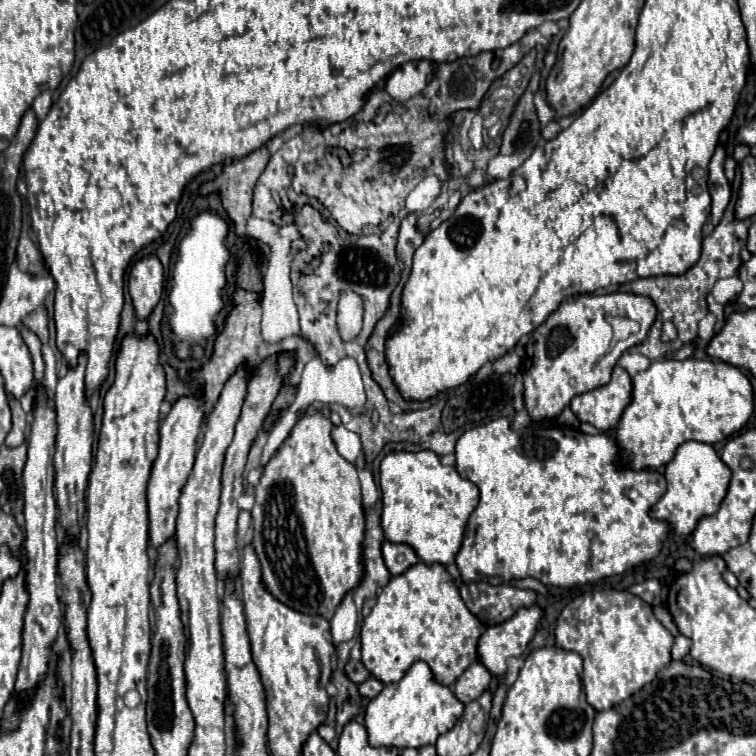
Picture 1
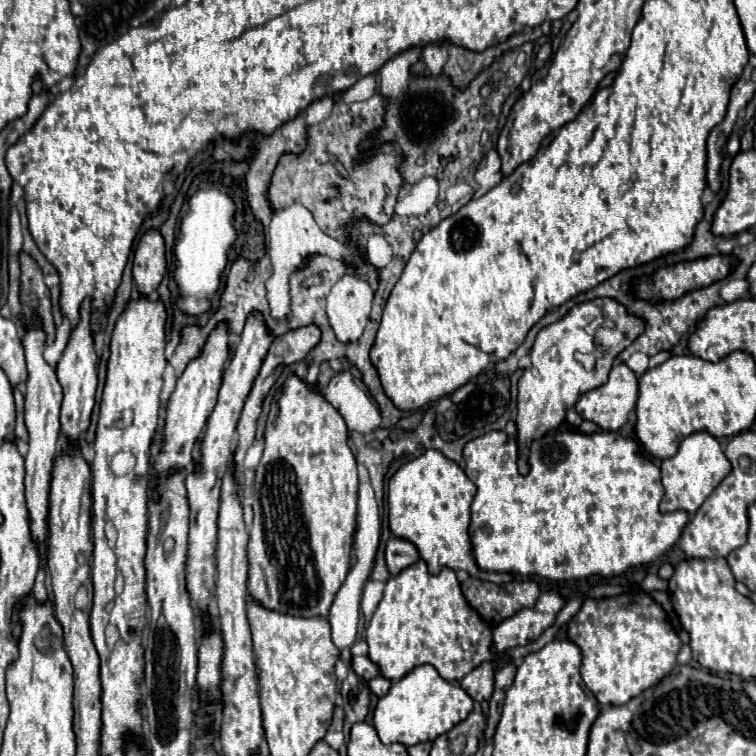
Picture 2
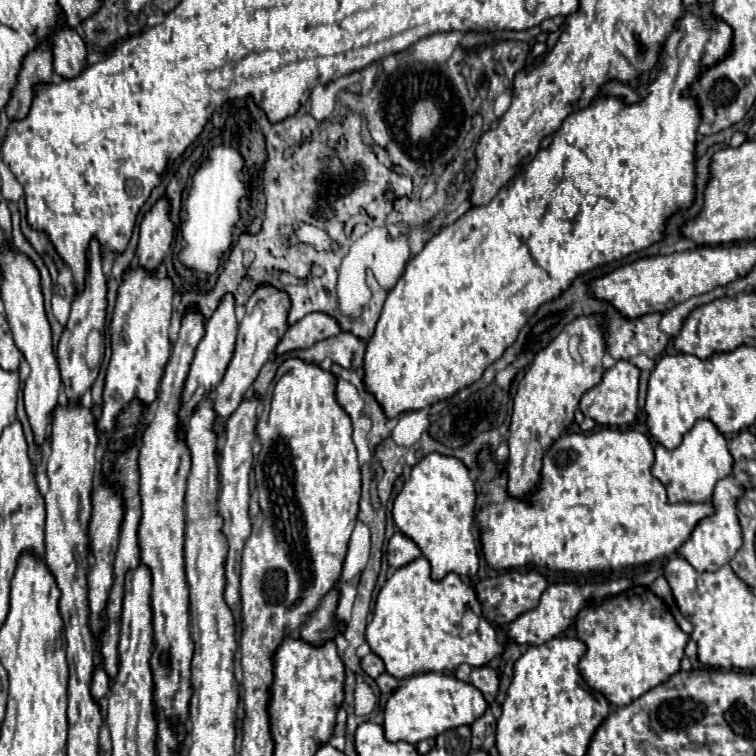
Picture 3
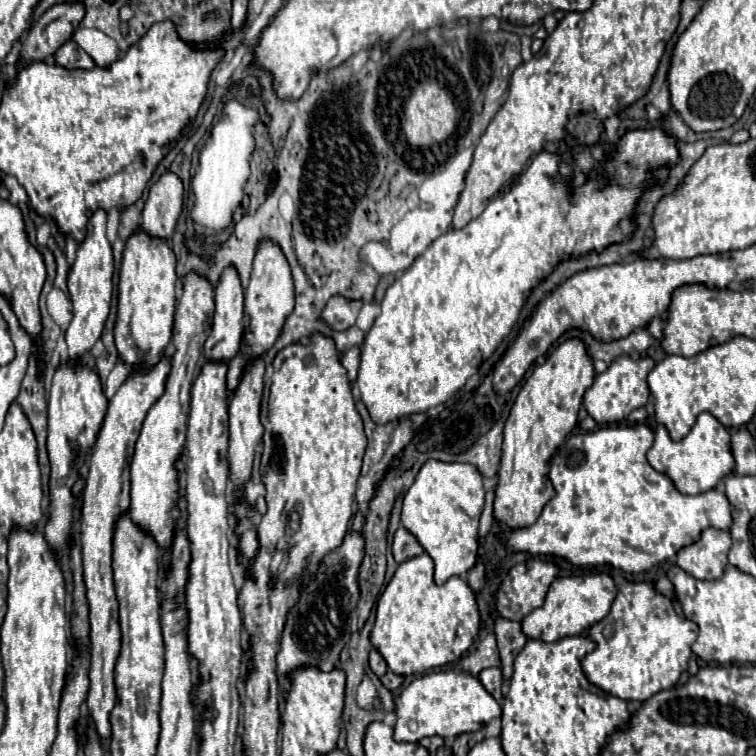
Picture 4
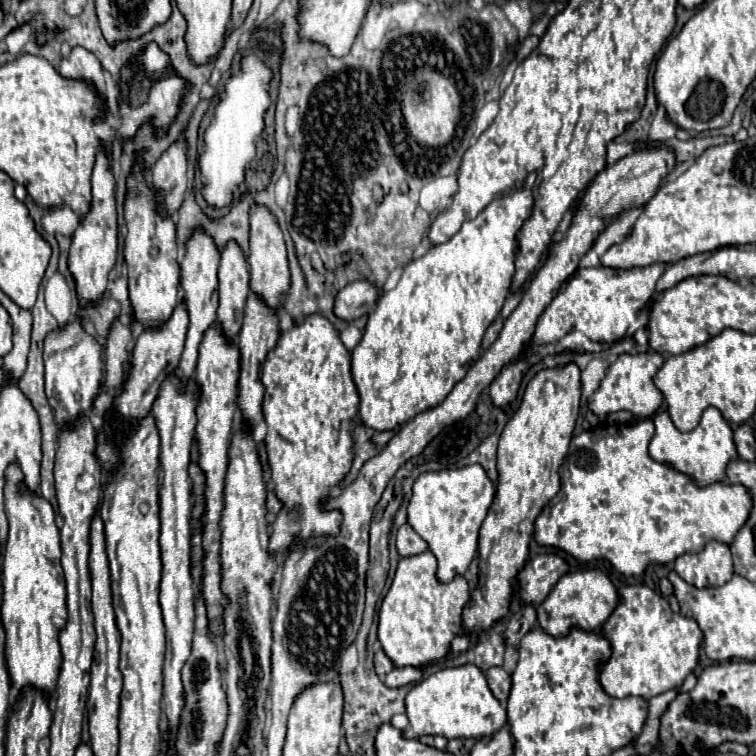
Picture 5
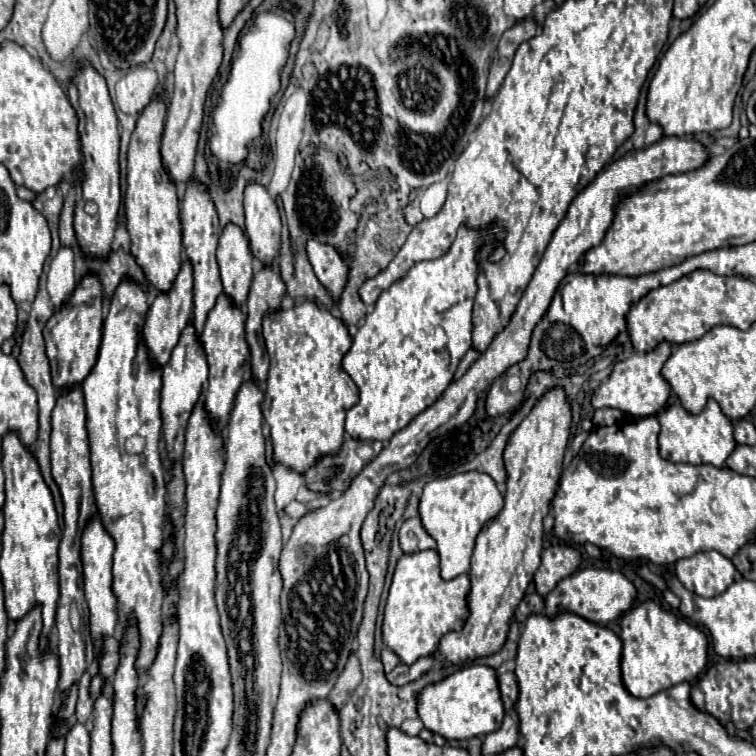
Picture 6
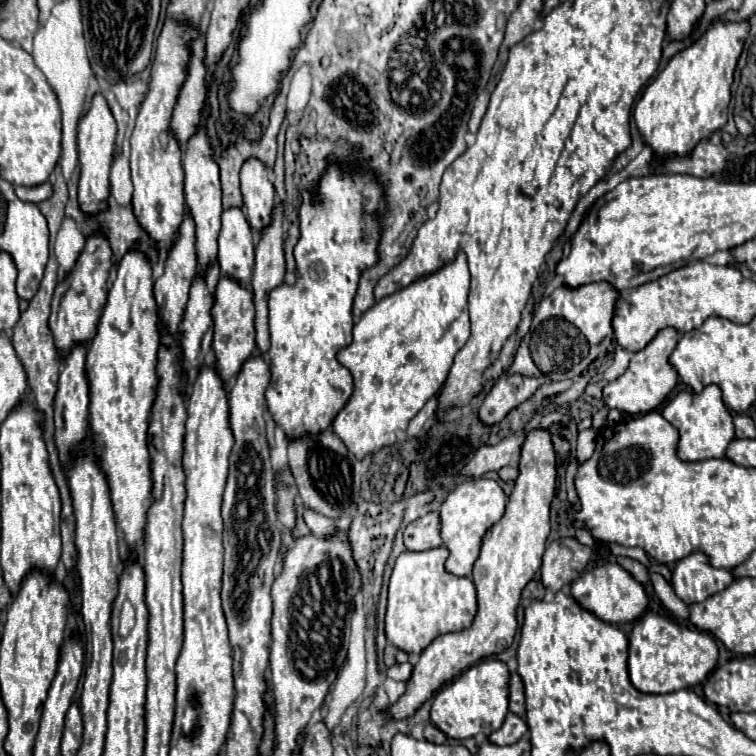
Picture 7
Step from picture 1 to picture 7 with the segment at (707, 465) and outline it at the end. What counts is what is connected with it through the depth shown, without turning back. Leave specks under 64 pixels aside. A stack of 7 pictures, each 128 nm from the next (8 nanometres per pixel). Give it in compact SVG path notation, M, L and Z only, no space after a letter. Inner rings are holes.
M706 386L702 394L690 394L682 390L676 398L672 398L664 408L662 416L678 430L680 440L676 446L676 454L680 460L698 462L708 458L724 458L728 444L734 440L734 424L732 414L722 402L722 394L718 386Z

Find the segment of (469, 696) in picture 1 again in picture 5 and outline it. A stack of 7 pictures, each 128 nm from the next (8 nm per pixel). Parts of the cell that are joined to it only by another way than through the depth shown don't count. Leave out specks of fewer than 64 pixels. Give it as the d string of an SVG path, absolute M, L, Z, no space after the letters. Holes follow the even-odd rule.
M490 668L486 670L486 680L492 690L492 694L498 698L502 706L506 706L506 698L510 692L510 676L504 672L504 668Z

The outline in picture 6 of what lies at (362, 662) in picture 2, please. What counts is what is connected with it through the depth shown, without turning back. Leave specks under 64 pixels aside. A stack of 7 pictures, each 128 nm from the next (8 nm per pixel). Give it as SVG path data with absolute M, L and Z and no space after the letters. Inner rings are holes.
M382 648L382 664L384 664L384 672L390 672L396 664L400 664L400 658L390 648Z

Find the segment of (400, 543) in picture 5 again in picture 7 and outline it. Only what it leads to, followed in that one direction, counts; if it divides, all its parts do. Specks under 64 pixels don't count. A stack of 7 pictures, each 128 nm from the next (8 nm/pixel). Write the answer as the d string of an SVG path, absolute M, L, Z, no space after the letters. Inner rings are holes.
M428 512L426 516L420 516L418 520L410 522L404 530L404 546L406 550L414 552L424 552L442 546L438 512Z

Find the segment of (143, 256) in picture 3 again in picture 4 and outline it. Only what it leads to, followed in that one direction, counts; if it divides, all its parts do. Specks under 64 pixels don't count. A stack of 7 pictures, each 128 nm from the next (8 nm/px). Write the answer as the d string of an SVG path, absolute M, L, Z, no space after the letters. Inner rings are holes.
M166 172L152 188L142 212L142 230L148 236L170 240L176 220L182 212L182 182Z

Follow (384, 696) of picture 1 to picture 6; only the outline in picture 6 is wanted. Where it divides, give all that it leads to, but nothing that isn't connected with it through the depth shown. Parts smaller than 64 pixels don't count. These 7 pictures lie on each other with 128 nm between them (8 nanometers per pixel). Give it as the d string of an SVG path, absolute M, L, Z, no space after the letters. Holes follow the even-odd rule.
M470 664L458 668L440 682L428 684L418 696L418 718L426 730L440 734L446 740L466 740L496 732L504 718L496 670L482 664Z

